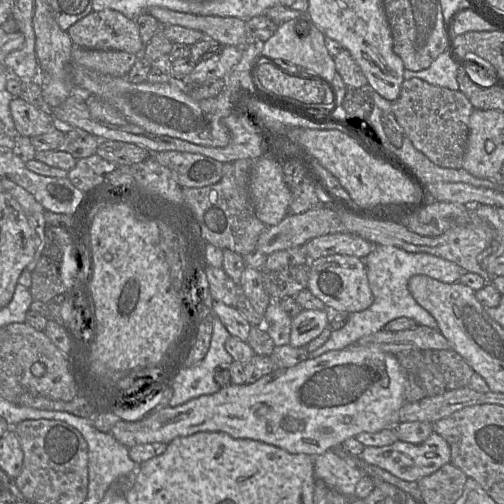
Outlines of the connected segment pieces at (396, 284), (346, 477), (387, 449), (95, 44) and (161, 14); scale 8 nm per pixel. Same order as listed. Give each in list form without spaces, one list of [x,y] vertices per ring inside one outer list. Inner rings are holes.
[[[375,245],[364,261],[373,304],[361,312],[350,313],[346,325],[333,331],[329,339],[321,347],[309,353],[309,358],[317,358],[329,351],[342,350],[356,343],[360,338],[384,329],[390,321],[406,317],[416,321],[418,325],[438,329],[435,318],[413,298],[408,290],[408,281],[414,275],[427,275],[443,283],[455,283],[465,272],[459,265],[441,257],[428,253],[409,253],[390,245]]]
[[[333,450],[314,457],[314,474],[316,479],[323,480],[331,489],[346,496],[355,496],[356,484],[366,476],[364,471],[349,465]]]
[[[433,432],[423,443],[412,444],[398,440],[383,447],[367,446],[360,454],[361,459],[369,464],[380,467],[392,475],[405,481],[418,481],[439,470],[451,461],[451,448],[439,434]]]
[[[104,9],[92,11],[68,30],[74,46],[92,50],[117,50],[139,57],[145,47],[135,20]]]
[[[157,6],[150,7],[146,13],[157,19],[161,25],[179,25],[195,29],[222,45],[239,48],[247,46],[245,21],[236,17],[198,15]]]

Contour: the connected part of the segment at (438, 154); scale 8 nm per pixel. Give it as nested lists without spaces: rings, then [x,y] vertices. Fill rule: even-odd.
[[[420,78],[404,80],[398,98],[391,101],[397,122],[417,150],[442,168],[460,169],[468,139],[473,105],[460,90],[432,85]]]

